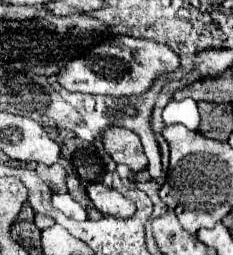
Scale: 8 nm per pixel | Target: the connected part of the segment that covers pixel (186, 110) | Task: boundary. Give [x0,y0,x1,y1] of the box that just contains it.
[162,98,200,130]

